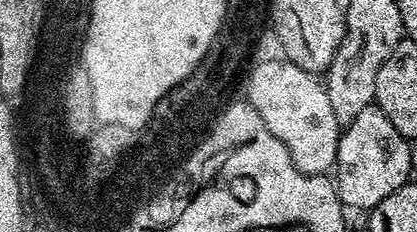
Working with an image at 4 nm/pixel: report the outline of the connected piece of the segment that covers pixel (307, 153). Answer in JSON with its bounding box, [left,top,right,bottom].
[251,65,341,174]

